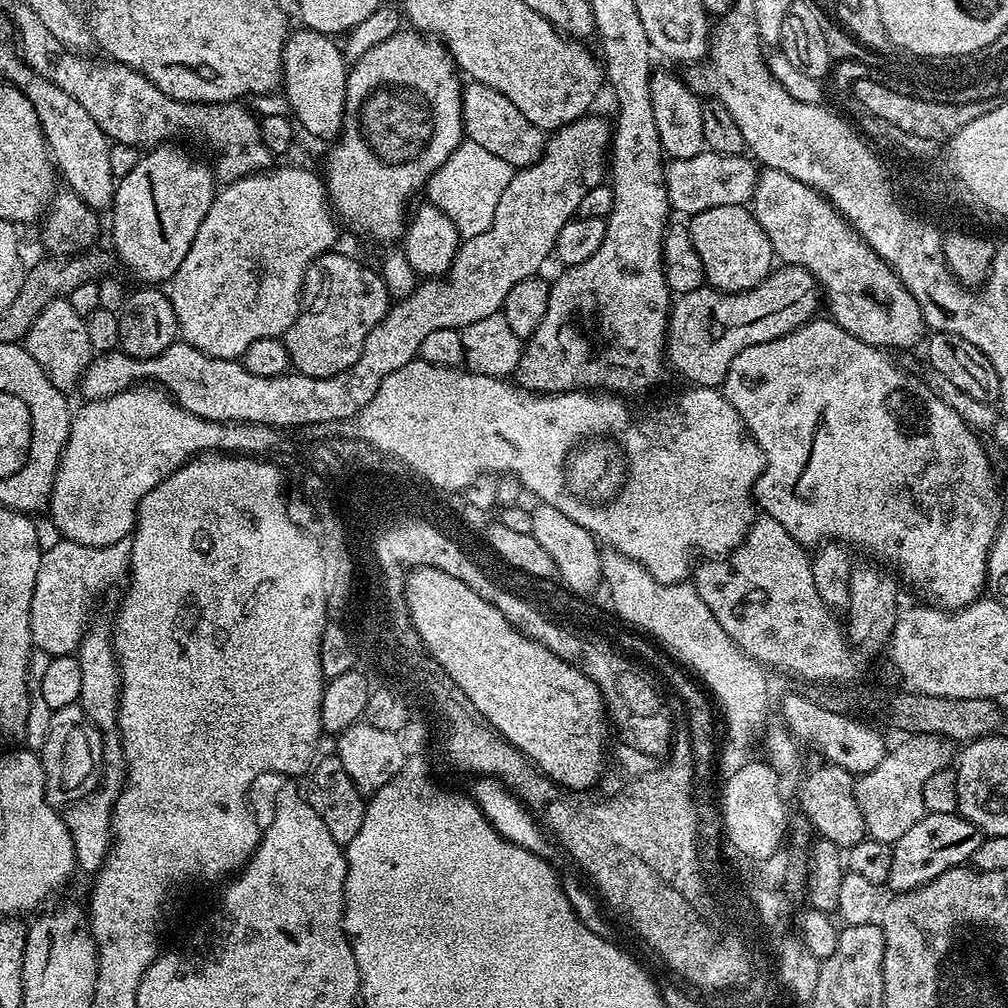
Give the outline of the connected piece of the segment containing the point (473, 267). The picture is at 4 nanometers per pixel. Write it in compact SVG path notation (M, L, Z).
M589 114L556 129L547 137L544 155L529 168L513 171L510 186L498 198L490 230L469 236L459 245L443 278L417 283L408 296L397 299L388 313L370 330L362 354L347 372L314 378L285 374L266 378L250 374L240 360L207 356L183 342L170 345L160 356L136 360L119 350L97 355L84 372L82 389L88 400L100 400L133 387L137 382L155 382L187 412L207 420L238 424L269 424L271 428L299 429L305 424L348 420L358 415L378 394L382 378L402 370L417 359L426 334L434 330L462 330L482 318L497 315L506 296L518 282L537 275L556 250L556 239L569 220L579 213L582 198L606 176L606 153L610 148L610 124Z

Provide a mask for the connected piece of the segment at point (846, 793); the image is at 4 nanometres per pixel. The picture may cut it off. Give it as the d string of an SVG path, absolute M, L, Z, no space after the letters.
M827 762L821 765L821 768L814 769L800 786L800 808L804 811L803 819L810 825L813 833L817 832L815 835L819 839L834 842L841 850L853 848L858 842L866 839L864 819L856 801L856 780L852 773L842 770L842 766Z

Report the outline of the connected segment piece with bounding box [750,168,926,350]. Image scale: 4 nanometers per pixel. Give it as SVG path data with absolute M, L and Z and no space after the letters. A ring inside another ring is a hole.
M764 168L756 177L756 189L750 207L762 230L766 230L766 238L770 238L775 259L785 265L793 264L805 268L813 276L822 289L826 308L828 304L829 310L832 311L829 312L831 319L835 320L838 326L842 326L842 330L854 334L854 338L870 346L885 350L912 348L920 339L920 343L925 339L924 315L914 294L906 290L896 271L856 233L856 229L824 195L806 186L806 182L798 182L798 178L782 174L782 170Z

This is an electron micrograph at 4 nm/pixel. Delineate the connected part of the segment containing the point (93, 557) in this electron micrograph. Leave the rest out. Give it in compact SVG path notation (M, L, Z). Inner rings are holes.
M130 538L120 539L114 546L90 547L80 543L59 539L49 549L41 553L38 582L35 583L34 596L31 599L30 628L32 645L37 651L49 656L66 656L77 651L84 633L88 629L90 610L98 597L108 586L120 583L127 577L132 553Z

